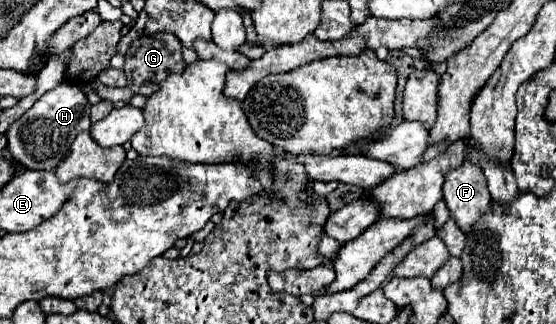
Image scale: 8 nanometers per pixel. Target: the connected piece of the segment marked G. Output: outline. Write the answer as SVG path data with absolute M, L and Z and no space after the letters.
M157 32L157 34L143 34L141 38L137 38L131 48L125 54L125 76L129 82L129 88L135 94L155 94L161 88L161 82L169 76L169 74L181 74L185 70L187 62L181 56L181 42L179 38L175 38L169 32Z

